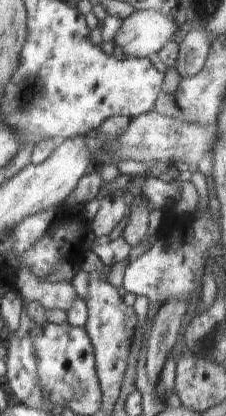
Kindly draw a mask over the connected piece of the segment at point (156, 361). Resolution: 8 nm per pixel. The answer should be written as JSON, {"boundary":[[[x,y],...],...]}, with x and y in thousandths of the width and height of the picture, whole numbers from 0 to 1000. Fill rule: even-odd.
{"boundary":[[[739,724],[739,731],[704,738],[673,769],[668,793],[655,798],[642,870],[646,904],[668,916],[695,916],[708,909],[730,868],[774,832],[832,733],[819,724]]]}

